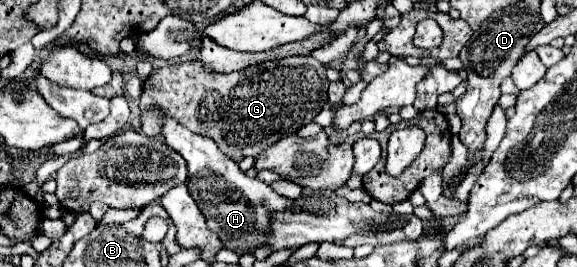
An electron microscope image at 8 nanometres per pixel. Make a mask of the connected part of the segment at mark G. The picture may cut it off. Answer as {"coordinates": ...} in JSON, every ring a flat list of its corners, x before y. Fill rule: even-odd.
{"coordinates":[[293,56,283,62,265,62,231,74,201,72,201,68,197,68,197,62,165,66,155,70,143,84,139,104,142,112,142,131,148,137,160,134,163,116,167,114,177,118,191,132,213,138,221,152,225,152,225,156,229,156,235,162,241,162,245,156,255,158,267,146,275,144,283,136,295,134,299,128,309,124,323,108,327,108,327,86,329,80,325,76,325,66,311,56],[153,105,158,106,159,110,147,110]]}

